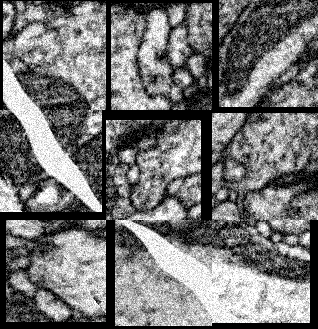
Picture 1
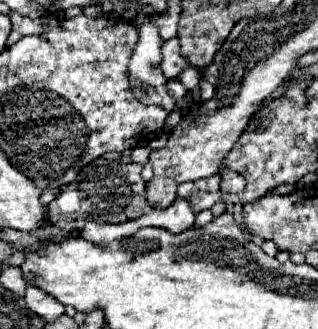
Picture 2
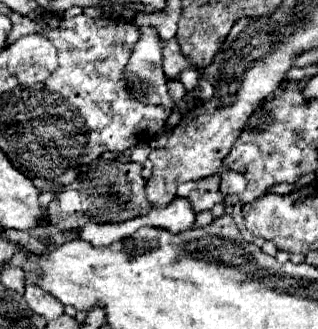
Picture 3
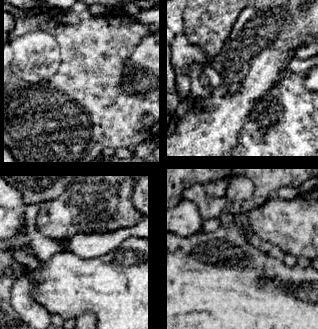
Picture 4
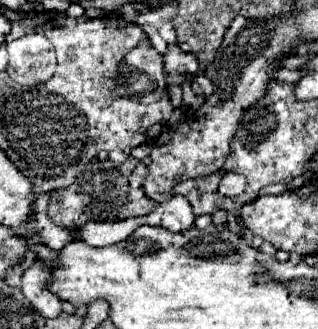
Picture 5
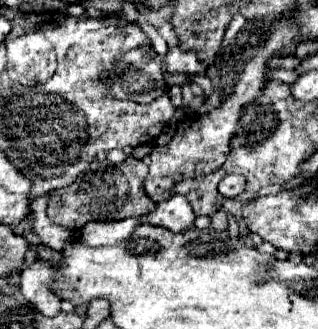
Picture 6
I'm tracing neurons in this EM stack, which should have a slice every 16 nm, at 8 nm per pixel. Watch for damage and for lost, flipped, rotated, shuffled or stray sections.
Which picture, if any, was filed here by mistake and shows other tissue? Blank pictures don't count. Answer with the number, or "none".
none

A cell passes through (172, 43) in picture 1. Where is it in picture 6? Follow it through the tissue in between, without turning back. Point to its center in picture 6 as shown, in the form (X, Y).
(178, 61)

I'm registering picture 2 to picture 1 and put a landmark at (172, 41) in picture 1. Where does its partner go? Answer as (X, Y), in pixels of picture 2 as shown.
(164, 53)

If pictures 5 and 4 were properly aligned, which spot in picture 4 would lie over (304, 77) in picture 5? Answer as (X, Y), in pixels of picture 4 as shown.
(311, 68)

